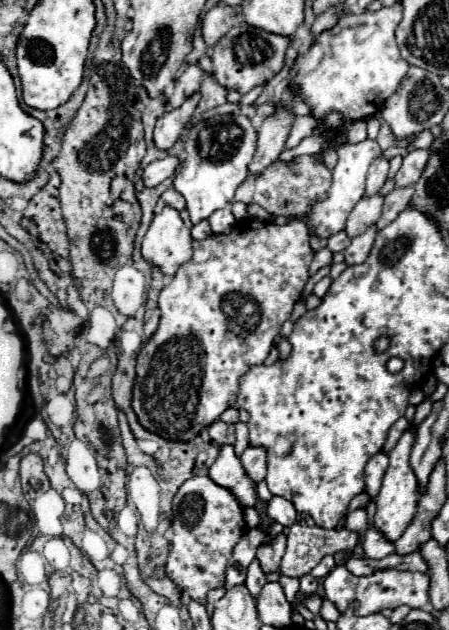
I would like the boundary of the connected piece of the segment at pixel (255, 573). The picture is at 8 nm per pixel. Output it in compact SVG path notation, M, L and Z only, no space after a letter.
M253 561L253 563L249 565L249 571L247 571L247 579L245 579L245 587L249 589L249 595L255 599L255 597L259 595L261 587L263 587L265 583L267 583L267 577L265 577L265 573L261 571L259 563L257 563L257 561Z

